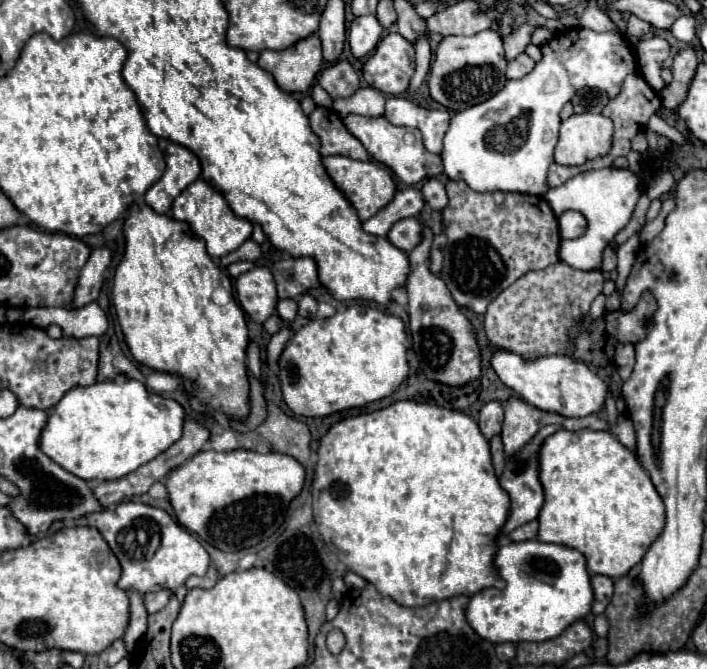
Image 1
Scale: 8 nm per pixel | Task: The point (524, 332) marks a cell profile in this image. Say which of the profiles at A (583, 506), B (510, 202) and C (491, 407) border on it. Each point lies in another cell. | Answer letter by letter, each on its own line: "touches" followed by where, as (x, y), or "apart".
A: apart
B: touches (515, 281)
C: apart

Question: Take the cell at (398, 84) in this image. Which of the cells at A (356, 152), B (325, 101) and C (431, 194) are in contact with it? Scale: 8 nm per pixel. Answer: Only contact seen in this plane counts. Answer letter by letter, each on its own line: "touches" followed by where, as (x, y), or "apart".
A: apart
B: apart
C: apart

